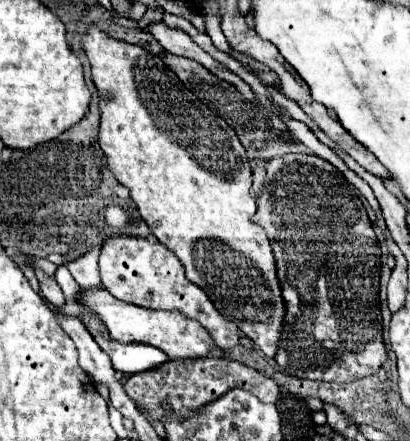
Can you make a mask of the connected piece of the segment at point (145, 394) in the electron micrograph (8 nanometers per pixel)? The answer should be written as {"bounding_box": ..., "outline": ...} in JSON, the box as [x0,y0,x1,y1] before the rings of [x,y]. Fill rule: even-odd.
{"bounding_box":[124,356,280,420],"outline":[[[214,356],[196,358],[196,360],[170,360],[154,370],[132,374],[124,382],[124,390],[138,404],[138,408],[140,410],[146,408],[148,414],[156,420],[164,418],[162,406],[160,406],[162,400],[168,400],[174,410],[174,416],[178,416],[178,420],[182,420],[184,416],[190,416],[194,410],[198,410],[204,404],[222,396],[228,388],[236,388],[236,386],[252,392],[262,402],[276,402],[280,398],[280,386],[276,384],[276,380],[266,378],[264,374],[260,374],[258,370],[254,370],[242,362],[228,360],[228,358],[214,358]]]}

